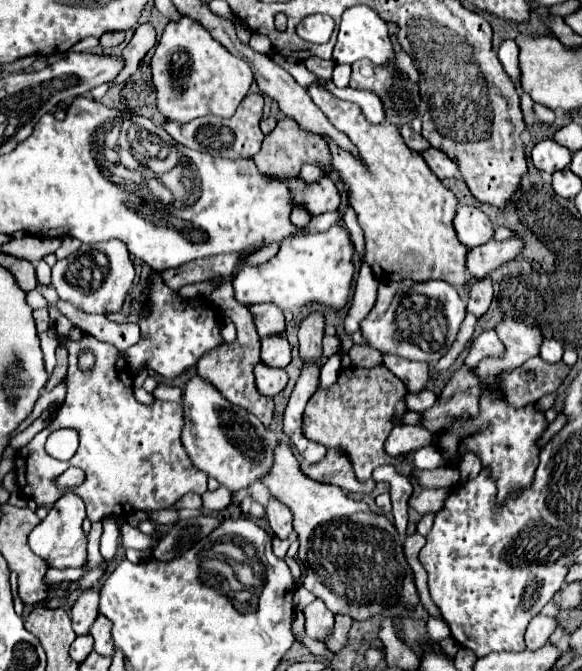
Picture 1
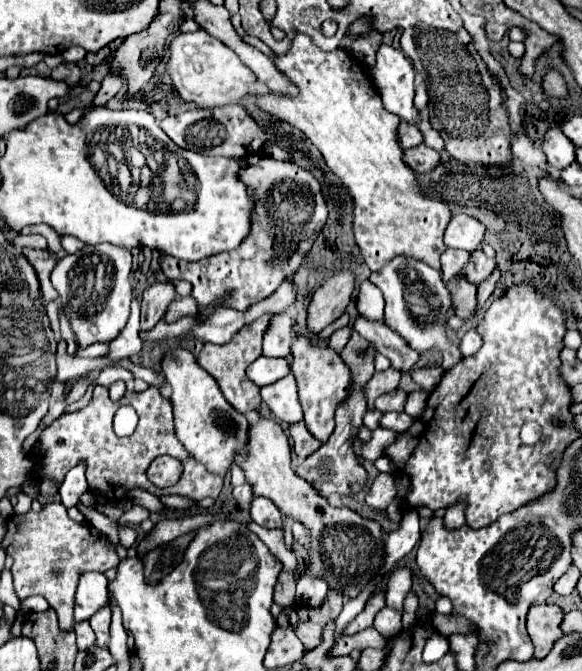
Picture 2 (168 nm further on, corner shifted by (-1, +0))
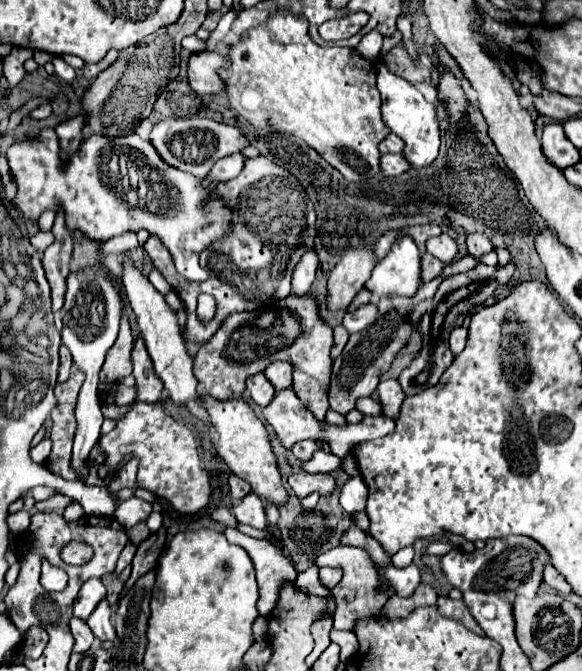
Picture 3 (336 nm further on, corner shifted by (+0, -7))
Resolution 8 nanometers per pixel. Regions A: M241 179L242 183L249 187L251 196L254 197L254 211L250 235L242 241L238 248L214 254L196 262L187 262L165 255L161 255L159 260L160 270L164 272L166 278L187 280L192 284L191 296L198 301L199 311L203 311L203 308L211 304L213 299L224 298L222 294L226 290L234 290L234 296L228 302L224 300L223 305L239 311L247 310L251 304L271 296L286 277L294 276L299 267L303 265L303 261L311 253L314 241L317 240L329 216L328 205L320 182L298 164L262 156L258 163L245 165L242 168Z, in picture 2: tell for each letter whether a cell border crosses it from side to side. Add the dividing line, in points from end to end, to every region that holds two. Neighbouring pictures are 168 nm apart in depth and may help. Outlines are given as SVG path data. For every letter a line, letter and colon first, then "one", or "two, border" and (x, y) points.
A: one

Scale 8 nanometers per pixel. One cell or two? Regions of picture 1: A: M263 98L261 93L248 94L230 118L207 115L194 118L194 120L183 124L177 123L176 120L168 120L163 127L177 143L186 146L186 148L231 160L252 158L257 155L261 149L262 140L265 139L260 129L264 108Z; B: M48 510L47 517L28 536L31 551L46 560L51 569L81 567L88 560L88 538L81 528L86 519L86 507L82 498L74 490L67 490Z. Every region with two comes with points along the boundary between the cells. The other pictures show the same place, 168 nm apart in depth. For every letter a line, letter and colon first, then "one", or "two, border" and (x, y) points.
A: one
B: one

